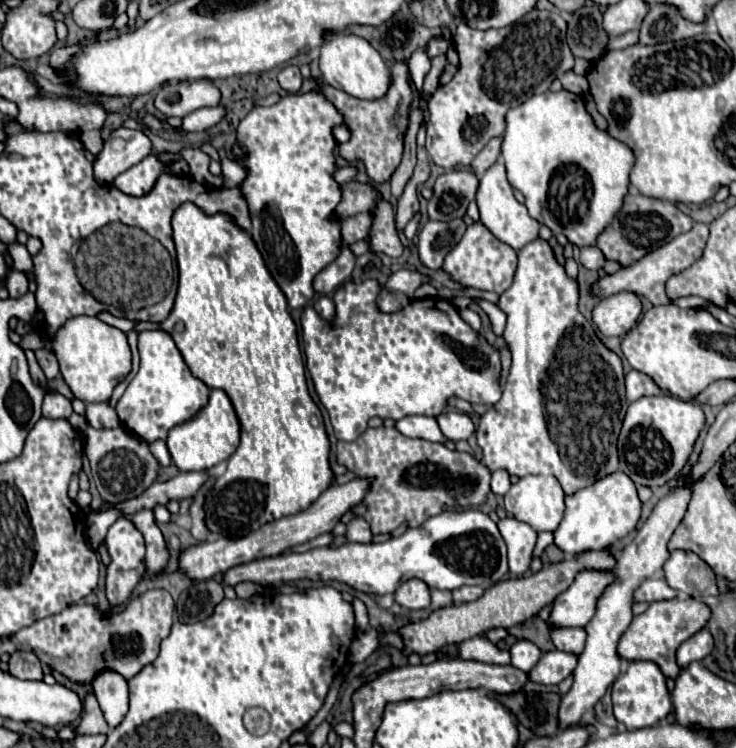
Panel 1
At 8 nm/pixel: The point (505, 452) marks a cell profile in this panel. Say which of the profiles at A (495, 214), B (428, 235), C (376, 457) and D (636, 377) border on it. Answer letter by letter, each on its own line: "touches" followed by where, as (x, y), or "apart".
A: touches (527, 243)
B: apart
C: touches (485, 465)
D: touches (625, 389)

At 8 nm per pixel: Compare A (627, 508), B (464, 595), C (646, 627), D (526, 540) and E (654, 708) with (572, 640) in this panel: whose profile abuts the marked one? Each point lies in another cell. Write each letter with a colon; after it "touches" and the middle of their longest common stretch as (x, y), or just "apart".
A: apart
B: apart
C: apart
D: apart
E: apart

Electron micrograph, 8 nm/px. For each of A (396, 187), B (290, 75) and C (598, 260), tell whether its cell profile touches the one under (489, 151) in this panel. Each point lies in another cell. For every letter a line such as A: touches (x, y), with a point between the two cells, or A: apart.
A: apart
B: apart
C: apart

